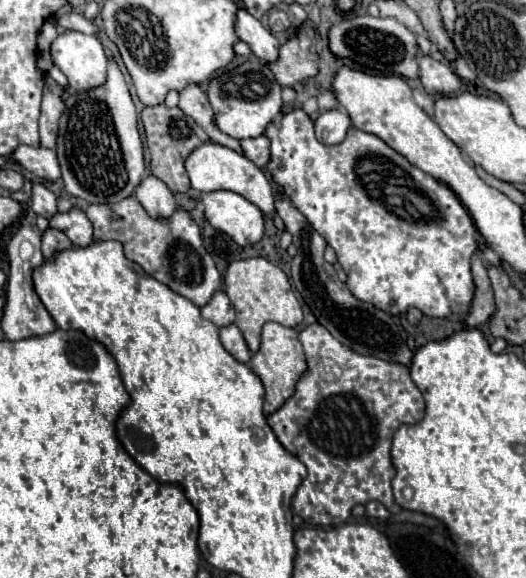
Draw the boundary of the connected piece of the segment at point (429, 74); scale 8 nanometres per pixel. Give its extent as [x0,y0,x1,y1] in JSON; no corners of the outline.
[420,56,462,94]

